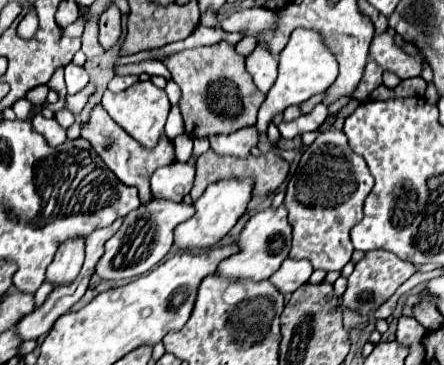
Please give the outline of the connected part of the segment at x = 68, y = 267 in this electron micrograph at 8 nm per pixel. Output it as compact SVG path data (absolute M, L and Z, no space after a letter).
M84 239L64 241L46 271L46 283L50 283L54 289L70 285L78 277L82 261L84 261Z

